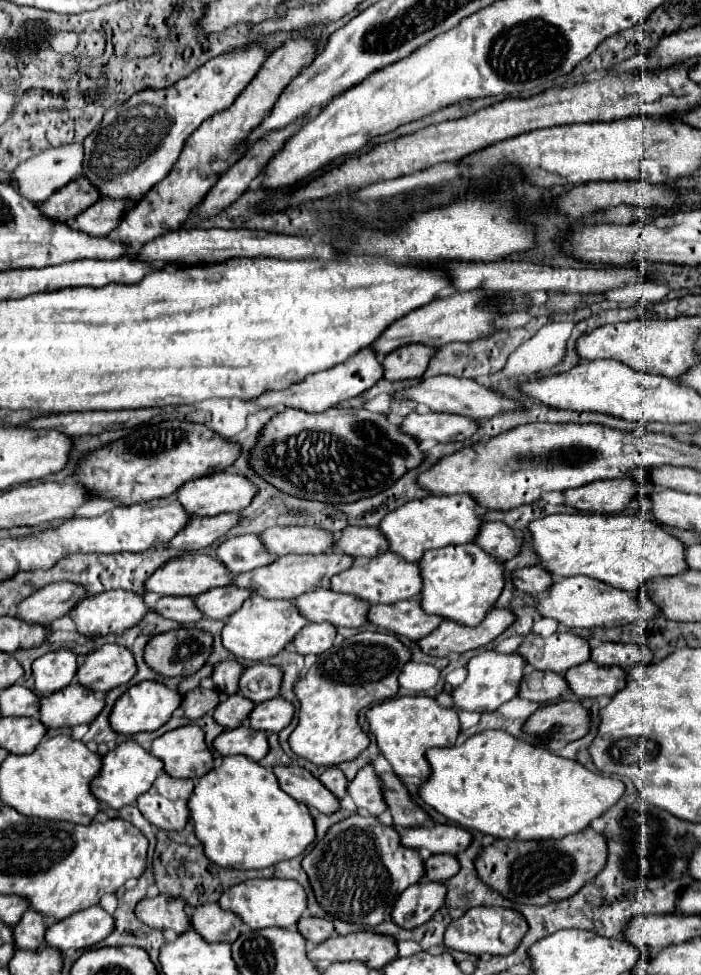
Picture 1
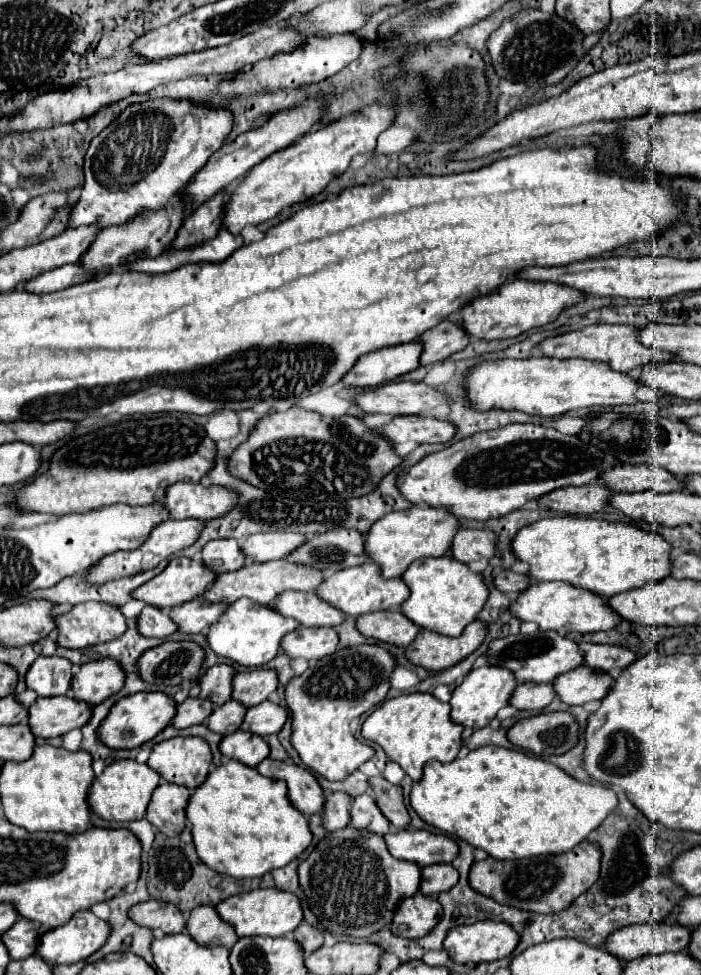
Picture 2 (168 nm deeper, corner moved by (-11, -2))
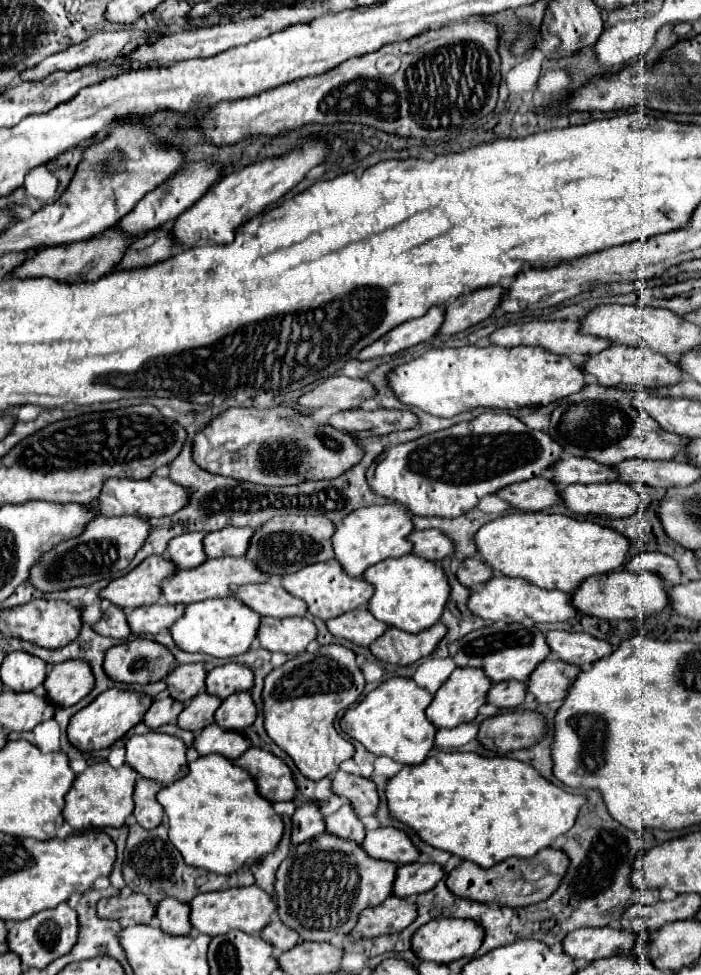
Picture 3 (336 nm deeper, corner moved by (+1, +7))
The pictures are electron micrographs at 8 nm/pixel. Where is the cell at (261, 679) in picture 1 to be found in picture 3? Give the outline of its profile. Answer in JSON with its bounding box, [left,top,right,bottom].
[206,663,252,699]

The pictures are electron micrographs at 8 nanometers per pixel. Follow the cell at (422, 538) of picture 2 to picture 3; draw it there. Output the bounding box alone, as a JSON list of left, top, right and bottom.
[332,503,414,577]

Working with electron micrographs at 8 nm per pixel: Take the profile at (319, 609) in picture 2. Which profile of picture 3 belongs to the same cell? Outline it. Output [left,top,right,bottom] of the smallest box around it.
[234,581,306,617]

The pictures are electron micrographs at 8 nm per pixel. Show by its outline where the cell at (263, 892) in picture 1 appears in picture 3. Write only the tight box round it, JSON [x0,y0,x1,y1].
[190,885,276,937]

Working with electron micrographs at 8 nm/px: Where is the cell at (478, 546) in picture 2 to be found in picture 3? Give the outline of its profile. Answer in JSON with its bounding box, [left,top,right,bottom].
[408,529,454,563]

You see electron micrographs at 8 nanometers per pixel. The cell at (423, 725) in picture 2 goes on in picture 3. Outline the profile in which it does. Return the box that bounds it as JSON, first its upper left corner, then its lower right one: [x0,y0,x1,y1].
[340,677,436,765]

